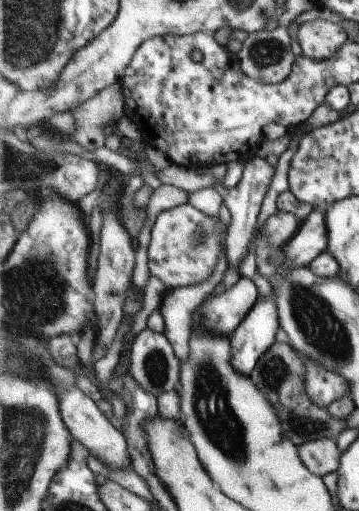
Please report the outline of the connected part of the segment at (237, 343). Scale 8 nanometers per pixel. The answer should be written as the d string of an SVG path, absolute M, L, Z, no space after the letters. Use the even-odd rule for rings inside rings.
M273 292L268 297L260 295L258 305L230 336L234 347L234 367L244 375L250 375L256 361L276 343L278 327L276 295Z

